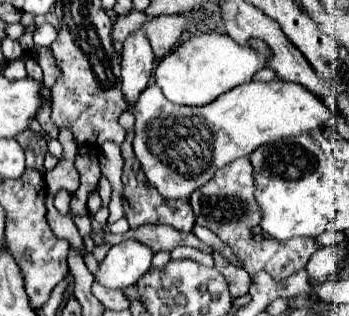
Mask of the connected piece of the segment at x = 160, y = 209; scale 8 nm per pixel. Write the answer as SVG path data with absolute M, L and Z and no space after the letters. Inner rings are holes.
M128 131L121 145L121 154L124 158L124 174L122 174L122 184L124 184L124 216L130 224L130 228L138 228L144 226L144 222L162 222L168 224L172 228L178 228L182 232L190 232L192 224L194 224L194 212L188 200L166 200L160 196L160 192L146 180L144 172L140 170L140 164L136 160L133 151L134 131ZM178 222L190 222L190 224L178 224Z

